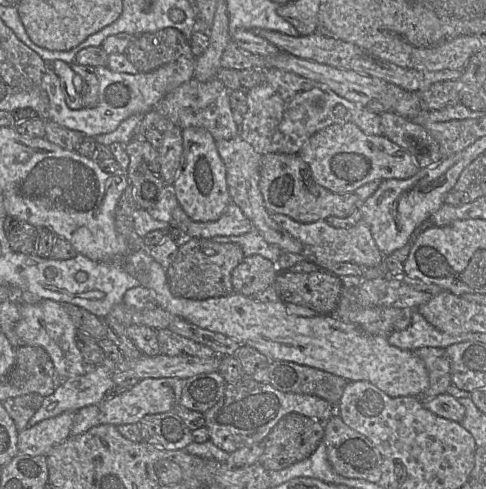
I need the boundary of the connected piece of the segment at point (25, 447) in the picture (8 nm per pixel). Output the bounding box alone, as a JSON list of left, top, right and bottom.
[18,411,75,456]

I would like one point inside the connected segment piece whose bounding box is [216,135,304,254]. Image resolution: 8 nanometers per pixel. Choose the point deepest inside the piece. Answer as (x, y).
(242, 163)

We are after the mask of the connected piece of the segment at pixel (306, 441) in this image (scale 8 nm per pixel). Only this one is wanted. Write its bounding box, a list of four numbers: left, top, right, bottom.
[258,413,324,471]

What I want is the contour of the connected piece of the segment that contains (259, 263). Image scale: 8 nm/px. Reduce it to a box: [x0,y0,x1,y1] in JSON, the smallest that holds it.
[232,255,277,297]

